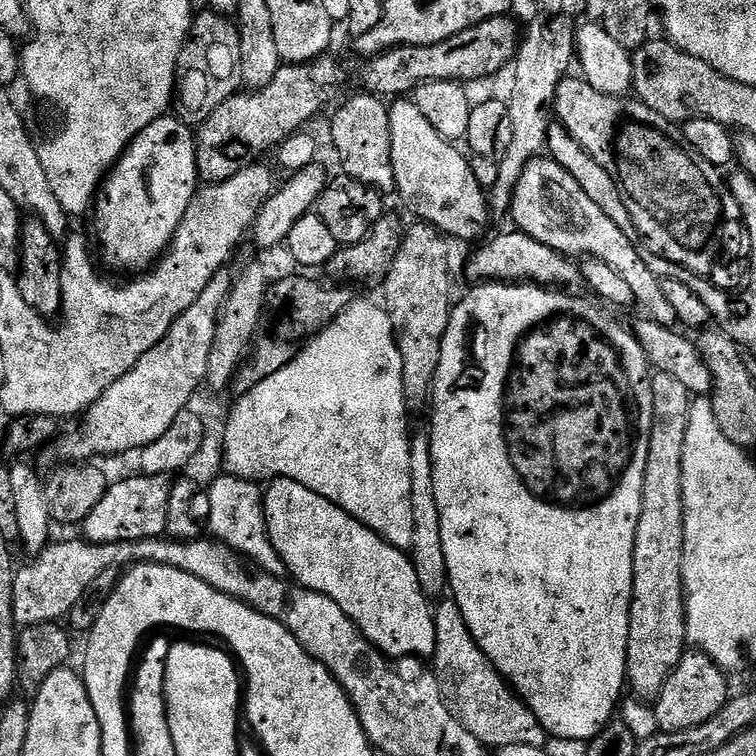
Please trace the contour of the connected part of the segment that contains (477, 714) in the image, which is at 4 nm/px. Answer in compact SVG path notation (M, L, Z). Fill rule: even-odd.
M441 599L435 605L432 617L436 645L430 657L430 667L438 678L449 708L455 712L462 726L466 726L466 730L470 730L474 738L478 738L492 750L515 744L544 748L550 740L548 733L538 722L538 718L534 718L530 706L526 706L524 699L517 696L511 684L488 661L486 654L482 654L455 600Z

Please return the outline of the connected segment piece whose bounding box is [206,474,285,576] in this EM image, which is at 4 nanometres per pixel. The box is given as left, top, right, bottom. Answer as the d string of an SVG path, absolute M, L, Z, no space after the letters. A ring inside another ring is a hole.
M223 474L206 488L208 501L207 527L212 527L211 535L233 548L245 560L251 562L259 571L279 576L285 571L282 558L274 550L268 537L268 527L264 516L264 494L261 485L255 480L243 480L240 476Z

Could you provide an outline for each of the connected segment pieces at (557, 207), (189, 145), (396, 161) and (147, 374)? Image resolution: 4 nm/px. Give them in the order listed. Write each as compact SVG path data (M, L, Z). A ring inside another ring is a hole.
M537 158L529 161L518 178L517 188L513 192L513 200L510 209L510 217L519 231L530 234L538 242L550 246L555 252L562 252L569 258L583 258L593 256L606 266L617 272L623 280L630 285L630 290L636 299L635 307L641 308L647 319L658 322L667 328L676 328L678 321L670 302L666 302L666 296L662 294L660 279L650 274L650 266L638 258L638 250L594 202L586 195L586 190L558 166L550 158Z
M161 114L132 139L105 175L94 197L96 236L105 262L128 274L155 264L172 243L182 214L186 214L186 206L190 206L197 191L193 129L179 115Z
M397 99L388 109L388 121L396 192L401 202L416 215L413 217L417 221L432 224L445 237L479 241L488 224L489 197L486 189L478 186L469 157L426 122L415 99Z
M221 270L198 294L195 302L170 326L170 330L140 359L125 376L118 378L83 413L80 436L72 436L60 444L60 460L88 462L92 456L116 456L158 442L170 428L170 422L189 407L192 395L208 379L210 350L216 337L216 322L224 301L234 283L233 277Z

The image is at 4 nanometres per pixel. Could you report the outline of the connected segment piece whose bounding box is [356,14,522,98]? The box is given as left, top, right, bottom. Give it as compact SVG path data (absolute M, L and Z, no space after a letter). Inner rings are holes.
M511 15L491 16L450 38L430 46L406 46L399 44L377 56L367 57L356 68L356 80L365 93L381 98L400 98L415 93L419 84L427 80L454 80L465 82L493 76L502 67L511 65L516 58L517 45L521 41L521 29Z

